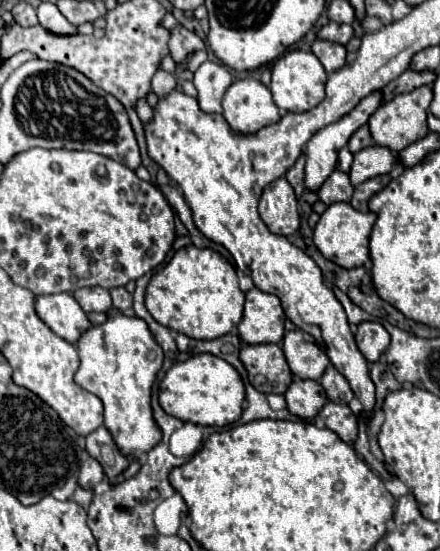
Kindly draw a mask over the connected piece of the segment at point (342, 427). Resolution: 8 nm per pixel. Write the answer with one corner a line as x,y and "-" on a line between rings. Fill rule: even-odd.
327,402
319,412
319,418
325,422
329,430
333,430
341,440
353,444
357,438
357,416
351,412
347,404

